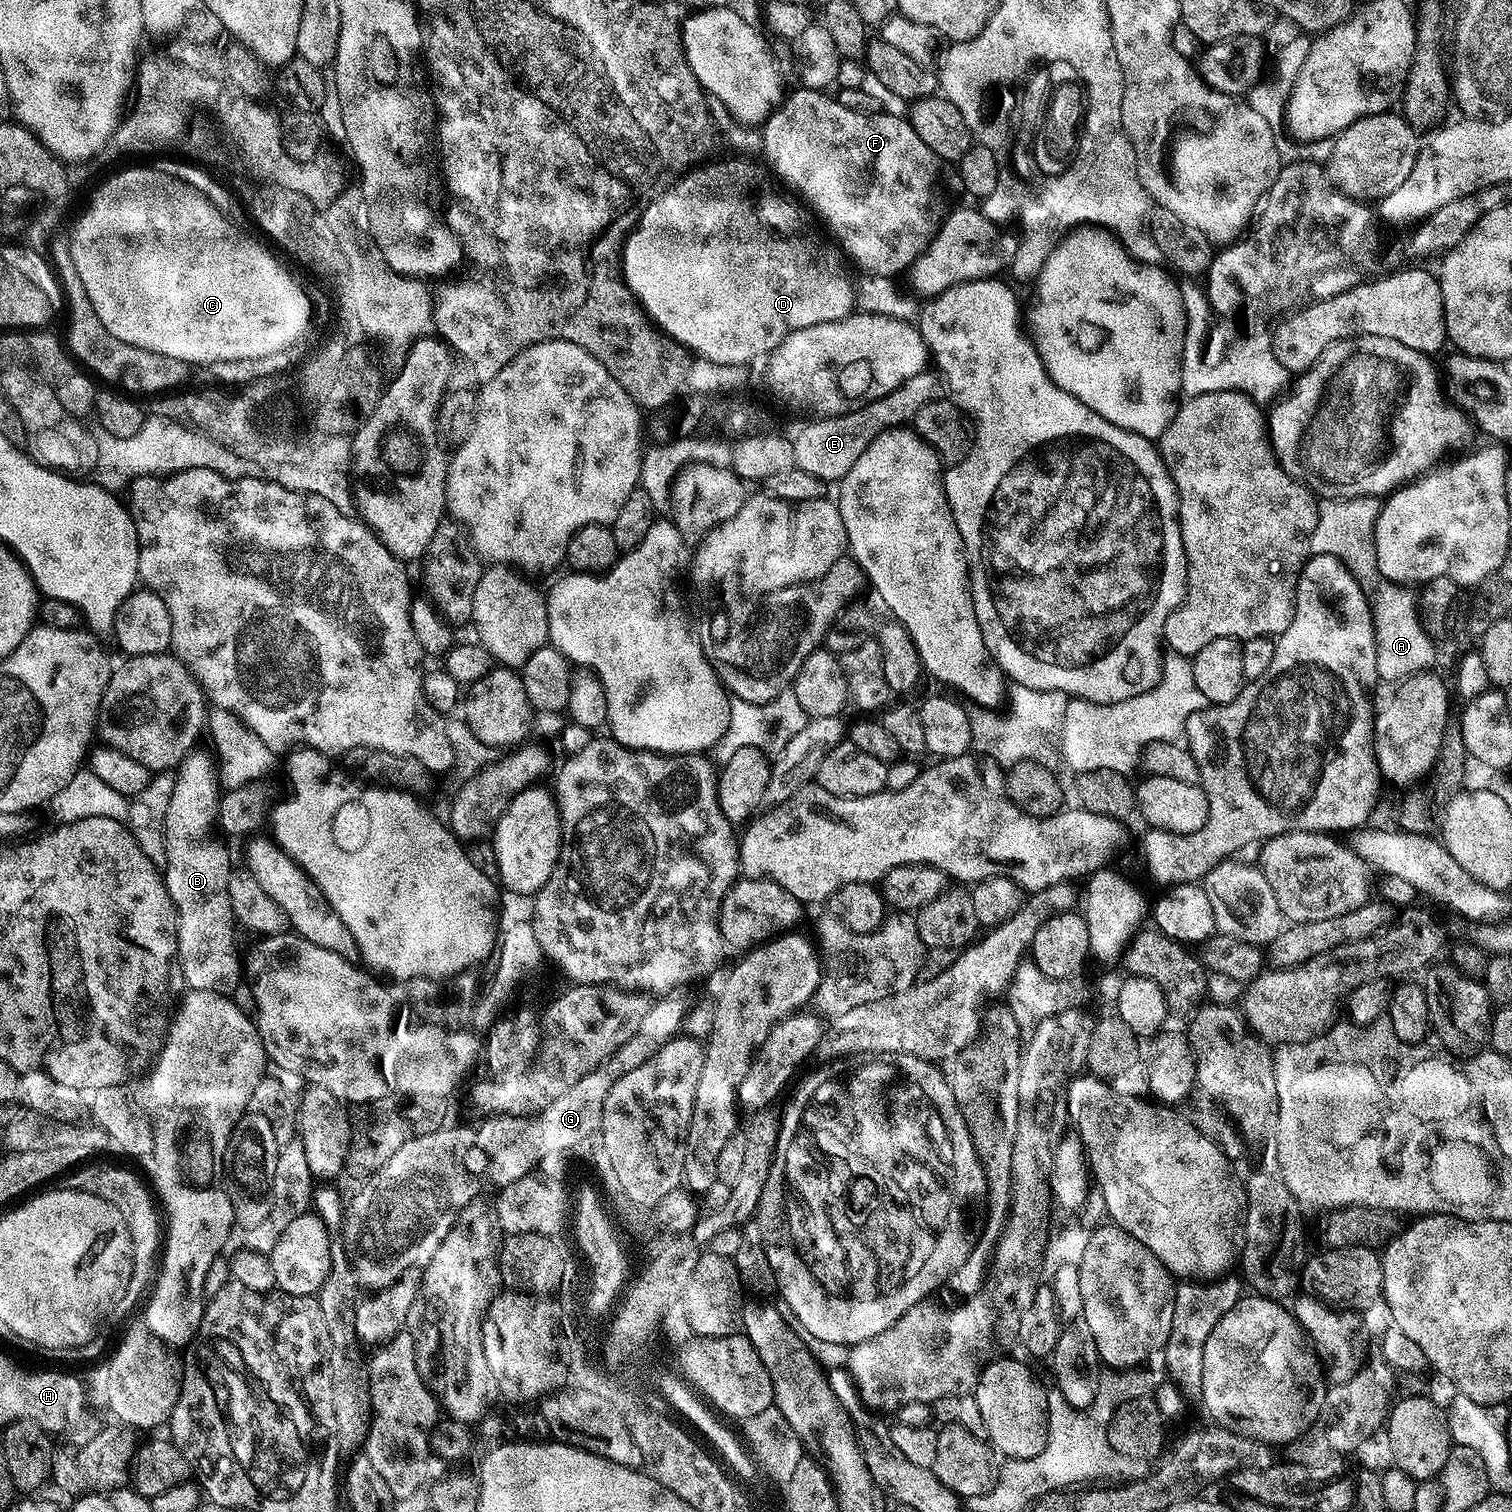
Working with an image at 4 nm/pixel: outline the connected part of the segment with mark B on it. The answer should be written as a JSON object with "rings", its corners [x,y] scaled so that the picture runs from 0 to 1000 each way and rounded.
{"rings":[[[128,496],[116,509],[112,533],[110,533],[108,542],[110,571],[108,572],[107,579],[116,601],[118,645],[122,645],[125,654],[153,657],[159,651],[159,646],[160,648],[160,635],[156,633],[157,612],[153,606],[151,591],[155,571],[150,560],[140,553],[147,526],[147,521],[143,517],[144,505],[141,501],[140,503],[136,498]]]}

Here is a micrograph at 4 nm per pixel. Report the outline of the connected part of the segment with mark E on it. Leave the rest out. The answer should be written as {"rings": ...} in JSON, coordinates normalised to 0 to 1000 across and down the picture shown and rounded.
{"rings":[[[612,245],[604,247],[597,255],[592,257],[587,262],[575,266],[564,272],[556,275],[537,276],[527,284],[523,289],[524,304],[526,309],[533,311],[533,313],[538,313],[538,316],[544,316],[546,319],[555,319],[569,302],[570,298],[575,294],[580,286],[585,285],[593,279],[603,279],[612,269],[612,266],[618,266],[625,261],[626,255],[618,245]]]}

